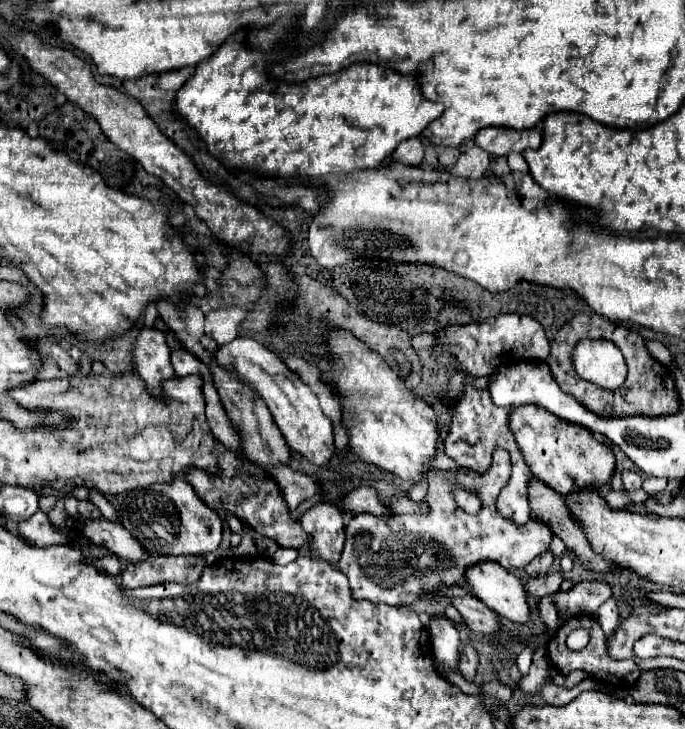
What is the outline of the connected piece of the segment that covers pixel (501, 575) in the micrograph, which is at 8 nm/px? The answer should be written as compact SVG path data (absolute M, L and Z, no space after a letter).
M494 562L474 564L466 570L466 584L472 594L498 616L512 622L528 622L526 594L518 578Z

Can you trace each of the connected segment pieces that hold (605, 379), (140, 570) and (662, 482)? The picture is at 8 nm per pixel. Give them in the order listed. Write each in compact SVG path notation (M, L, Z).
M580 340L574 348L574 366L580 378L614 390L626 380L622 352L610 340Z
M152 556L144 562L134 562L122 570L122 590L154 586L166 582L192 584L200 578L206 562L200 556Z
M648 477L644 480L642 489L658 494L666 488L667 480L665 478Z

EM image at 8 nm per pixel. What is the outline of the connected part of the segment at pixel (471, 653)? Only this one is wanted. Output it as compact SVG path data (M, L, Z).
M464 646L462 658L460 658L460 672L468 682L474 682L476 676L476 666L478 666L478 654L472 646Z

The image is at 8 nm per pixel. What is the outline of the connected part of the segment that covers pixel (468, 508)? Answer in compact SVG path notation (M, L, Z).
M454 486L452 496L454 496L454 502L462 506L462 510L468 514L478 514L478 510L482 510L482 500L478 500L478 494L474 490Z

